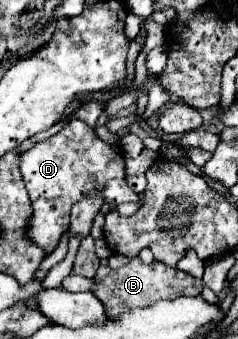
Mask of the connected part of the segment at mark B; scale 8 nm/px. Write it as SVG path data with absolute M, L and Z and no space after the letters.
M134 257L126 265L122 265L120 269L100 265L100 269L94 275L92 293L102 301L108 317L118 317L120 313L124 313L124 309L146 307L146 305L152 305L160 299L176 299L182 295L200 295L202 289L204 289L202 279L196 279L188 273L174 269L174 267L166 267L158 261L144 265L140 261L140 257Z

